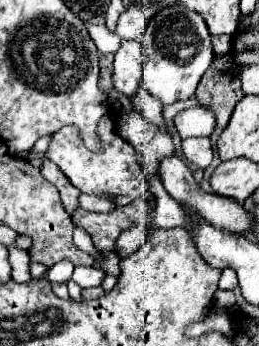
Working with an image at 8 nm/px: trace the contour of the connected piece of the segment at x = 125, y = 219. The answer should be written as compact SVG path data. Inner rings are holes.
M138 202L126 208L116 208L112 212L100 214L100 212L88 212L84 208L74 210L74 226L82 228L92 236L92 242L100 250L114 250L114 242L120 236L122 230L130 228L136 222L144 222L144 216L148 212L144 210L144 204Z

